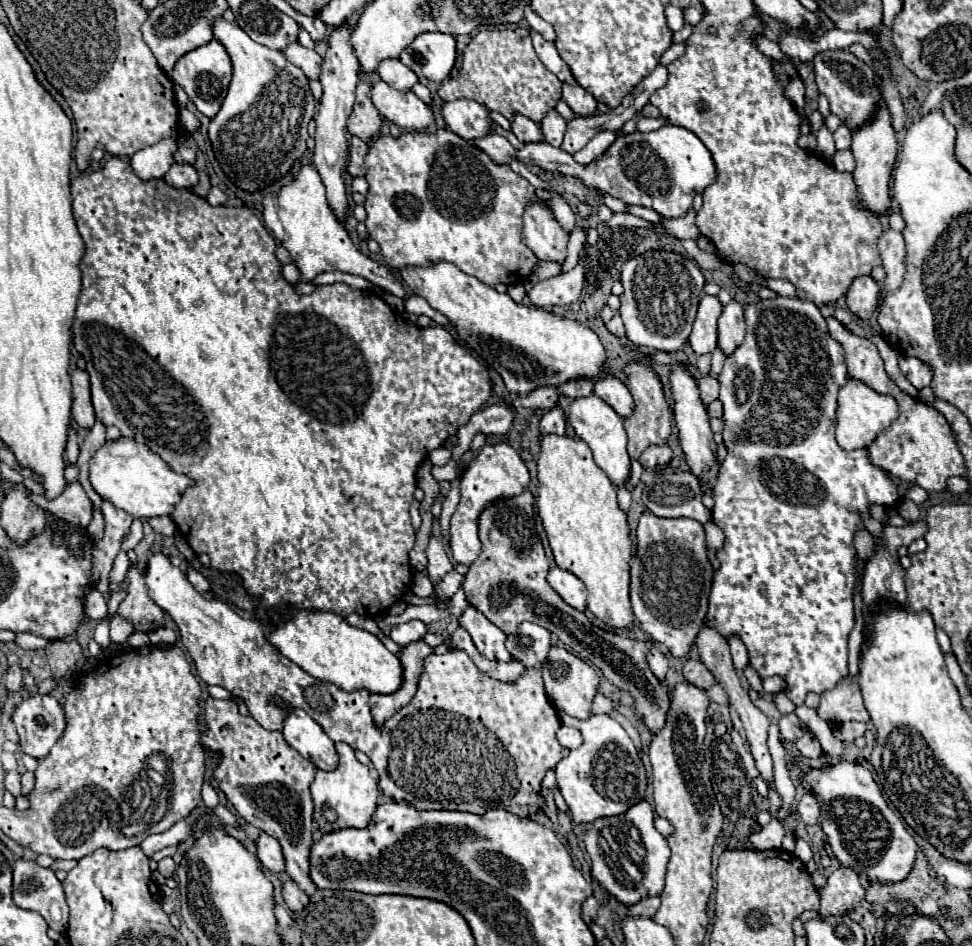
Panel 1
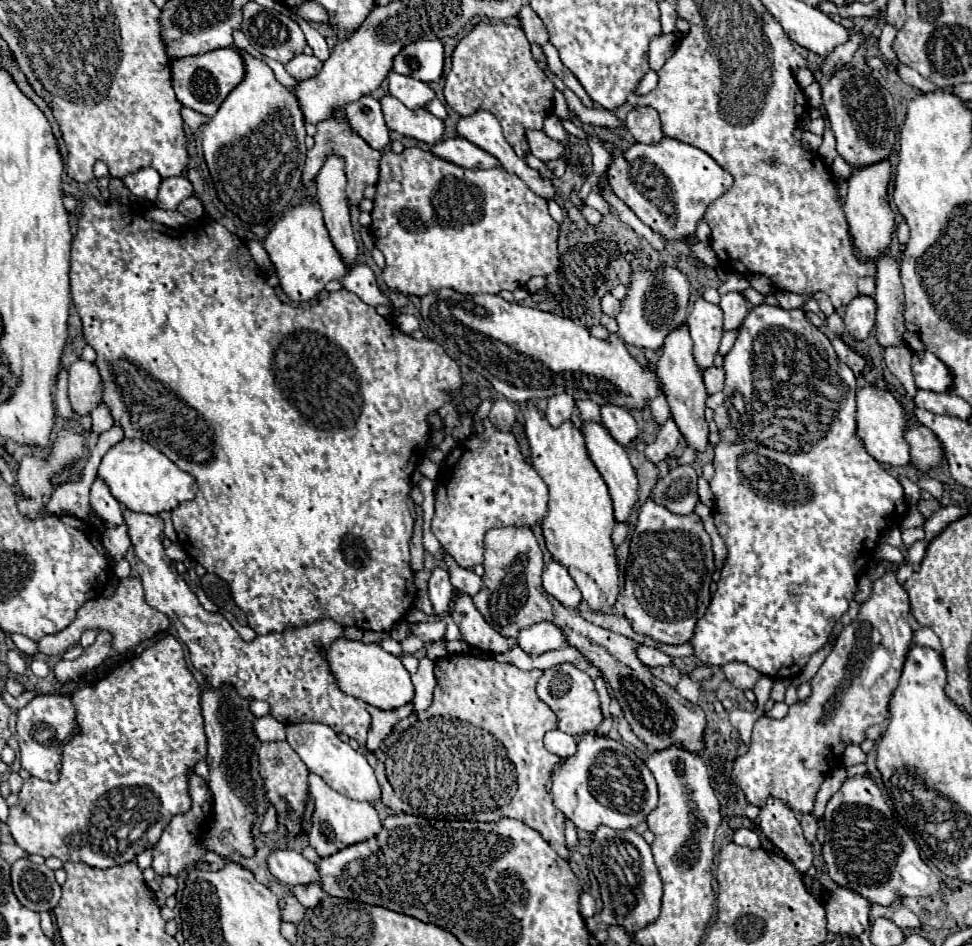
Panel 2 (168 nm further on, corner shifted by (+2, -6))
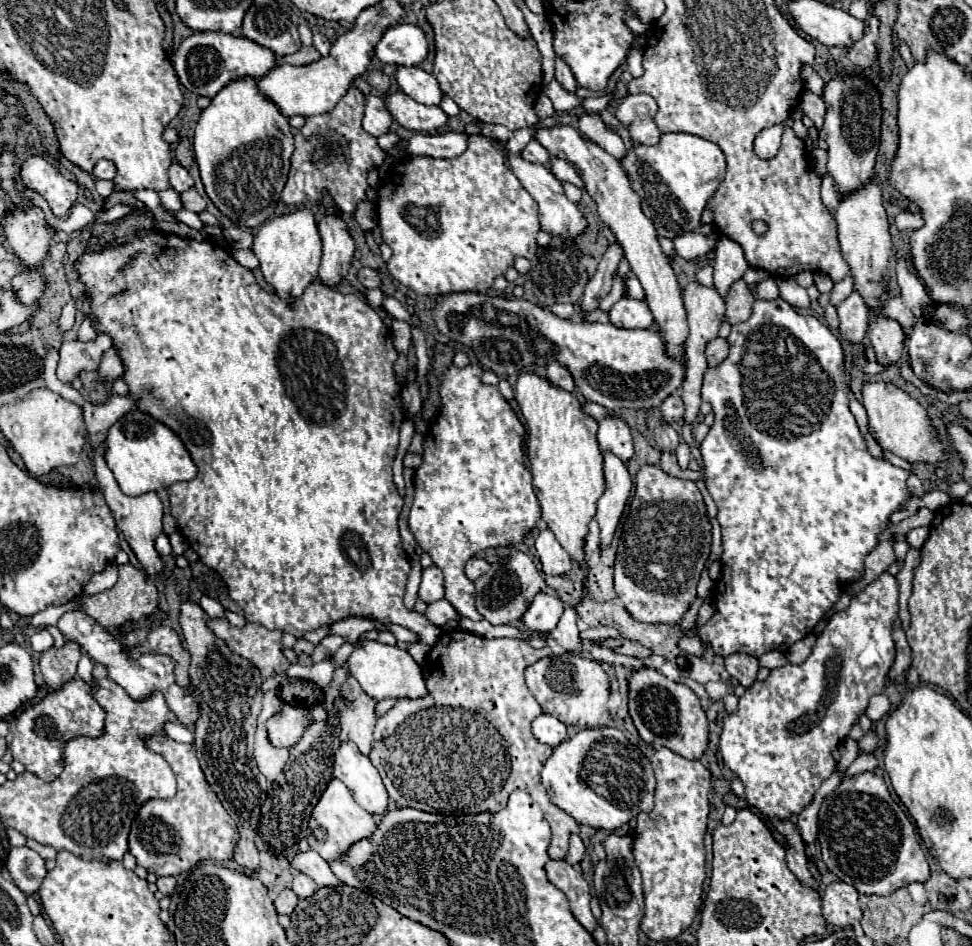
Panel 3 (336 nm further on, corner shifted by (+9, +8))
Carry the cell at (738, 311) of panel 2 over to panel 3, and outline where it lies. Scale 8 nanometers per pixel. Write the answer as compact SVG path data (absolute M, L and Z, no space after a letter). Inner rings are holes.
M719 236L717 248L715 248L715 260L713 260L713 270L715 270L715 290L725 298L731 290L731 286L741 280L749 264L745 262L743 250L737 242Z

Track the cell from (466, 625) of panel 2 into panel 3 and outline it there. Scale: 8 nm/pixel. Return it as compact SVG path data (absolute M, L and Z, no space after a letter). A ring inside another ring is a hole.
M451 366L443 378L441 378L441 404L443 404L443 410L439 414L439 418L431 424L431 428L427 430L427 436L425 436L425 452L423 452L423 464L415 470L415 502L411 506L411 512L409 512L409 528L417 540L417 544L433 558L433 562L441 568L443 576L445 576L445 600L461 614L461 618L469 618L469 620L483 620L481 614L477 614L477 608L475 608L475 586L473 582L465 576L463 572L463 566L465 562L475 556L477 552L485 550L485 548L507 548L507 546L513 546L513 544L519 544L523 542L525 534L537 526L539 518L541 518L541 508L539 508L539 502L537 502L537 496L533 492L533 474L531 470L525 466L525 456L523 456L523 434L525 434L525 428L523 424L519 422L519 418L515 416L515 412L511 410L511 406L507 404L507 400L499 394L497 386L485 386L481 382L481 368L479 366L465 366L463 370Z

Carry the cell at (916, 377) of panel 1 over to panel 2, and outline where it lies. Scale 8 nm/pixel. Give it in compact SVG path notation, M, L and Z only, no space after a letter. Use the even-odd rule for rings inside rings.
M928 350L912 354L912 374L918 388L932 392L948 394L954 382L950 368Z

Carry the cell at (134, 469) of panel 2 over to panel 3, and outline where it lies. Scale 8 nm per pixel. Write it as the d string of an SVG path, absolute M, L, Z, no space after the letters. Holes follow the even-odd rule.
M131 410L109 428L105 440L105 462L127 496L157 492L159 488L169 488L175 482L193 480L197 476L197 466L177 434L139 410Z

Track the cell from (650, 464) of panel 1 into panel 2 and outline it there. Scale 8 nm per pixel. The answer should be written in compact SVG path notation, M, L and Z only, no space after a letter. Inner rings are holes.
M668 418L656 436L656 442L646 446L646 458L654 464L666 460L674 452L674 448L678 446L680 438L682 438L682 434L680 434L676 422L672 418Z

